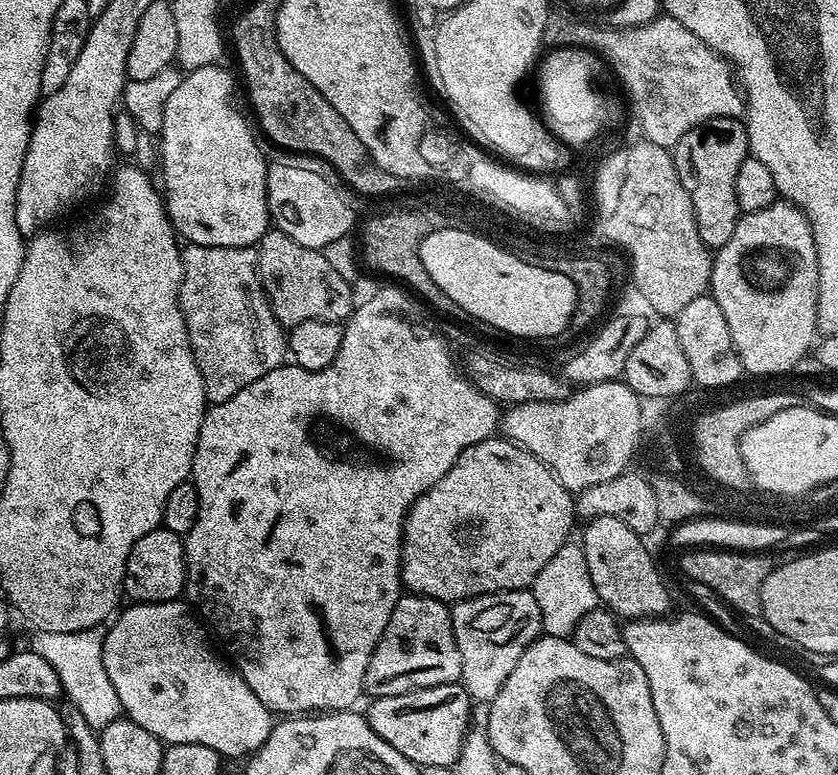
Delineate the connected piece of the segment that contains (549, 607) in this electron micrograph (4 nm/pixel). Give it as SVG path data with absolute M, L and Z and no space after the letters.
M569 542L542 566L530 585L533 598L540 607L540 623L543 631L549 636L571 637L578 618L598 606L594 582L590 582L590 570L586 566L584 549L579 543Z

